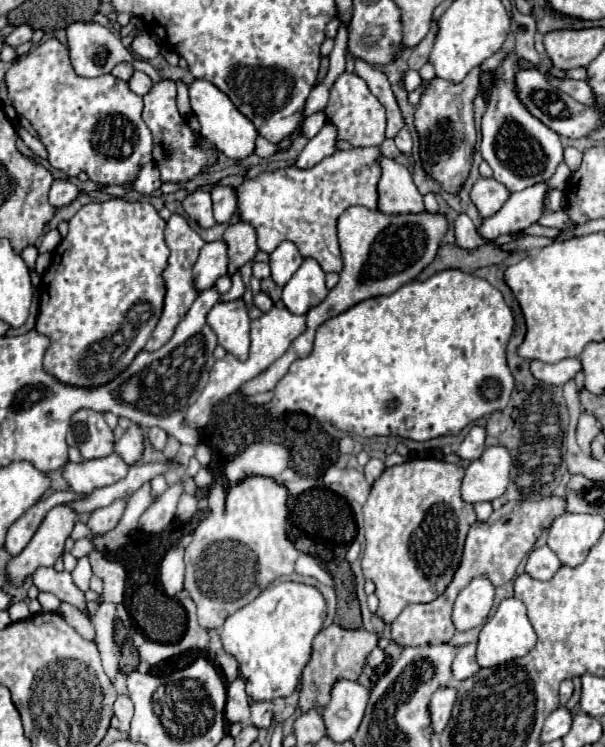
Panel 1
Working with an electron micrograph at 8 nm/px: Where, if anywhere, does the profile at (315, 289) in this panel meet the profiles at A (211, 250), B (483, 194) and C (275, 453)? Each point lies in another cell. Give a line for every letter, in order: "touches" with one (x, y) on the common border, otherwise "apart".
A: apart
B: apart
C: apart

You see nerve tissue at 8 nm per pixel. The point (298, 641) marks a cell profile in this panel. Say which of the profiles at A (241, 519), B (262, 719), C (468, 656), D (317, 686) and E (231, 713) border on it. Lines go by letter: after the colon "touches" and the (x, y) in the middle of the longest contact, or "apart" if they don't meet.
A: touches (251, 601)
B: touches (265, 700)
C: apart
D: touches (310, 654)
E: touches (244, 686)

